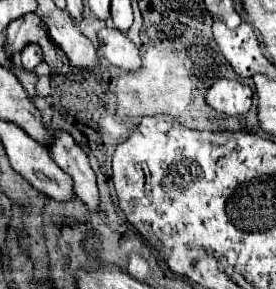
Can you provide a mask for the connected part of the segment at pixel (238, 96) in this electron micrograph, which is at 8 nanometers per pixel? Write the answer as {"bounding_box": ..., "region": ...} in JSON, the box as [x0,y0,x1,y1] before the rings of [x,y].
{"bounding_box":[205,80,251,116],"region":[[[217,80],[205,94],[205,102],[219,114],[239,116],[251,108],[251,88],[237,80]]]}

